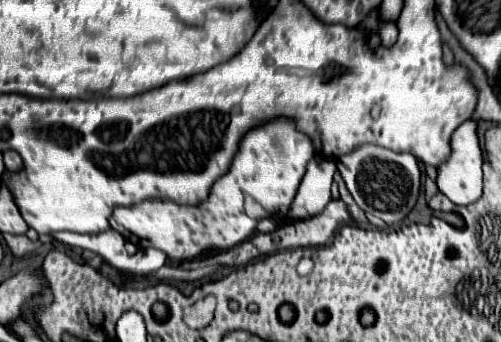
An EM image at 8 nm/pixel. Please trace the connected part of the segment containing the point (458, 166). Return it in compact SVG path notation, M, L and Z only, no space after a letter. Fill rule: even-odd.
M468 120L464 122L456 134L452 134L452 154L444 166L438 166L436 184L444 196L448 196L454 204L472 204L482 196L482 162L484 154L478 140L478 122Z

